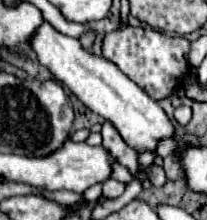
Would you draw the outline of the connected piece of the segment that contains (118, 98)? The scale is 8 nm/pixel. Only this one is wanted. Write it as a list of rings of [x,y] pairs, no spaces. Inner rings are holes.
[[[44,22],[32,42],[30,42],[34,54],[38,56],[40,64],[44,64],[56,80],[66,84],[70,92],[84,102],[92,112],[104,116],[110,120],[120,136],[138,152],[144,150],[156,150],[156,144],[164,136],[174,136],[174,128],[166,116],[166,112],[158,106],[156,100],[152,100],[138,84],[134,84],[128,76],[124,76],[112,62],[94,56],[92,52],[86,52],[76,38],[68,38],[60,32],[56,32],[48,22]]]

